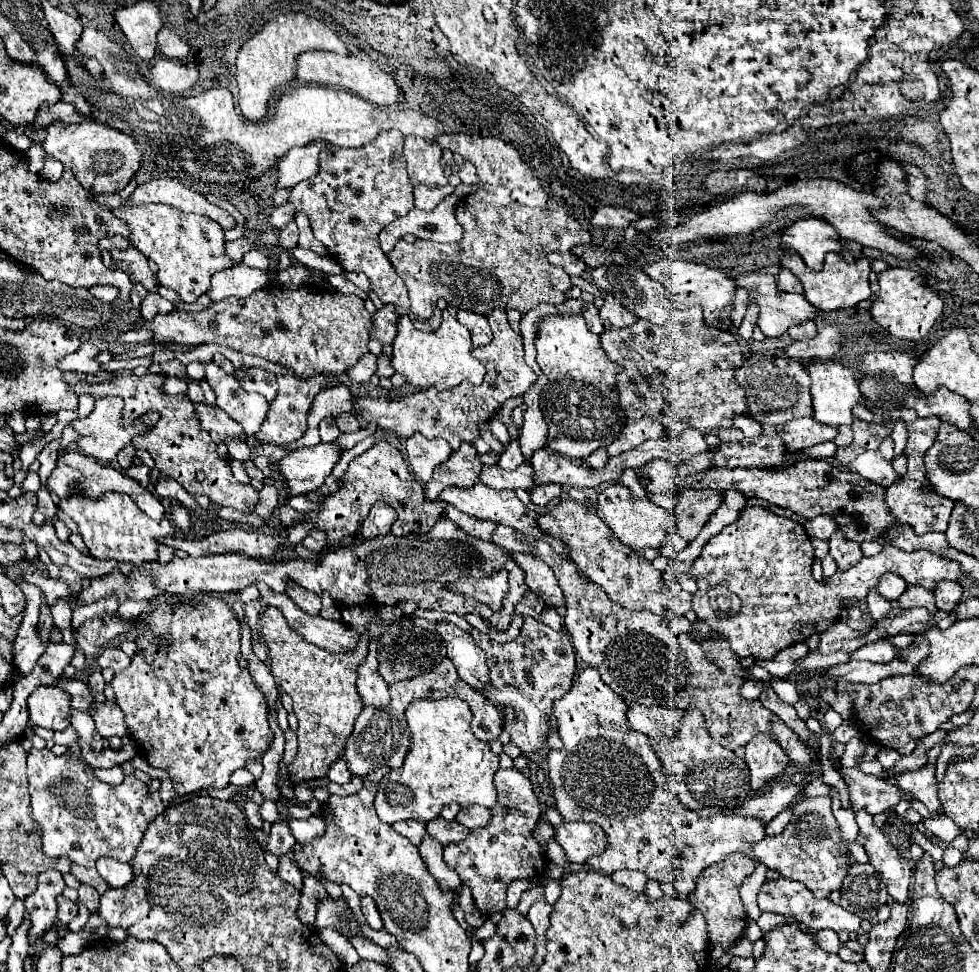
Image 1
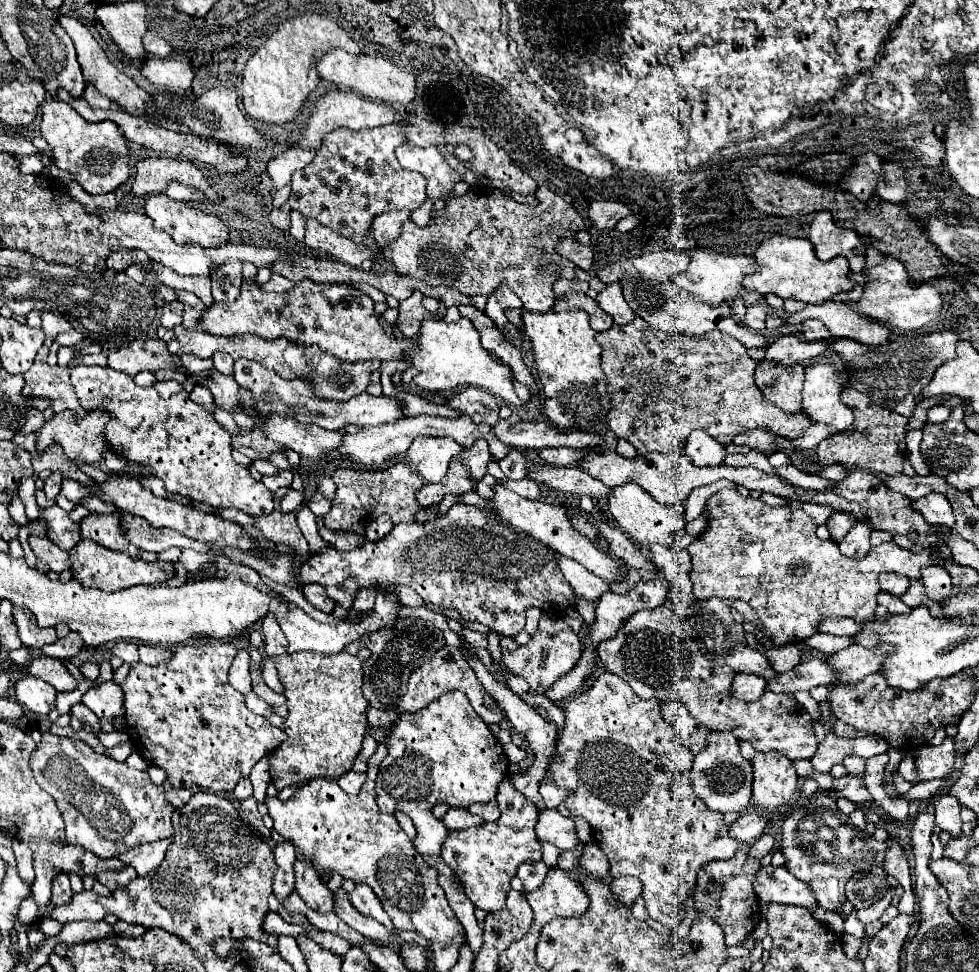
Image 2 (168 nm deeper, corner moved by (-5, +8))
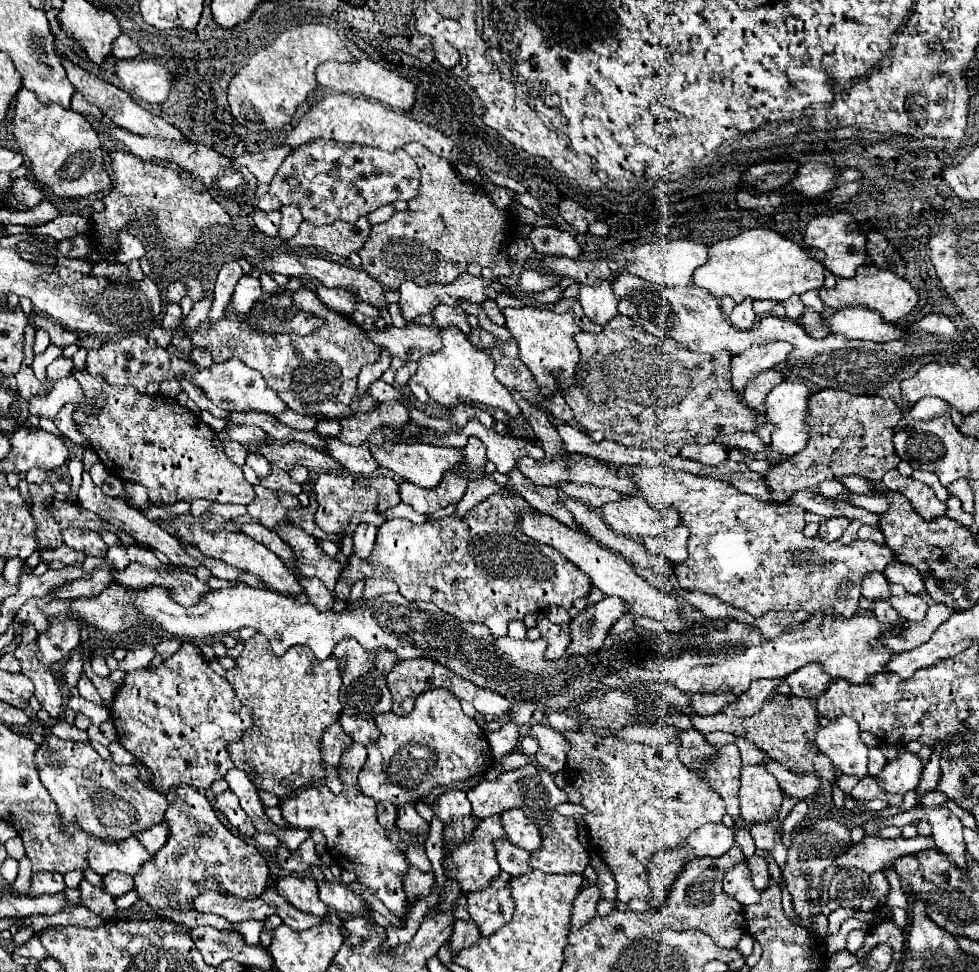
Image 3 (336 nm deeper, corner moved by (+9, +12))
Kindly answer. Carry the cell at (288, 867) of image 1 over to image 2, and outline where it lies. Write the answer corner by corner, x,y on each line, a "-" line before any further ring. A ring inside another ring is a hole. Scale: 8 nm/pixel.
296,860
294,870
296,870
296,892
304,900
304,904
320,914
332,912
334,910
332,892
328,890
326,882
320,876
316,876
312,864
308,864
308,860

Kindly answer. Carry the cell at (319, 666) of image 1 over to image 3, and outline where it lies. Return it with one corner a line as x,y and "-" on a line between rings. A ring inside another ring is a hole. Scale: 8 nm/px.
254,634
244,642
236,664
236,670
226,672
226,680
234,686
240,702
252,710
254,730
228,750
234,764
250,776
258,790
268,790
278,798
286,798
306,784
322,782
326,776
320,750
322,732
338,722
342,712
338,700
340,660
330,656
320,662
310,648
302,646
291,647
284,656
274,656
268,638

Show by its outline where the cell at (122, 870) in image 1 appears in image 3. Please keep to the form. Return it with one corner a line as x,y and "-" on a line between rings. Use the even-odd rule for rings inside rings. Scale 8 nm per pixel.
166,822
158,824
156,828
148,828
148,830
142,830
140,836
136,836
140,840
140,844
150,852
150,854
156,854
164,844
166,844
166,838
168,838
168,828
166,828

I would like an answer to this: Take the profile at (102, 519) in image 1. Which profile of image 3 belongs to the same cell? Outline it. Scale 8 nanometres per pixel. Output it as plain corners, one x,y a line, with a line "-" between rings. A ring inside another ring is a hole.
68,528
64,532
64,544
74,548
74,550
78,550
78,552
84,552
86,556
100,556
100,558
104,558
106,552
108,552
108,546
100,538
100,534
90,532
86,528

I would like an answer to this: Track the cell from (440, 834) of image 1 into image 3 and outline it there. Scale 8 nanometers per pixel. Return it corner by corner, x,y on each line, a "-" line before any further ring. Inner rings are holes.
444,792
442,796
438,796
434,800
432,812
444,824
454,822
456,818
468,818
468,816
472,816
472,808
470,808
470,802
466,800
464,792

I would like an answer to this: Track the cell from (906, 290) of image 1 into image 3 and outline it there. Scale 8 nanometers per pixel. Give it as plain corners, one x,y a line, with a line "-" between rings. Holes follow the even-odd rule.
862,264
854,278
838,278
836,288
820,290
822,302
832,310
844,310
850,306
864,306
878,312
886,322
898,322
910,314
918,304
918,292
910,286
908,280
896,276
888,268
878,268
876,264

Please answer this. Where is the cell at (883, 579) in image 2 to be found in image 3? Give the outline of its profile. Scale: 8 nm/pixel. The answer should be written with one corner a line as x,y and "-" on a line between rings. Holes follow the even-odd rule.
868,572
862,580
862,596
876,600
888,600
890,598
890,582
886,580
886,576
882,572

